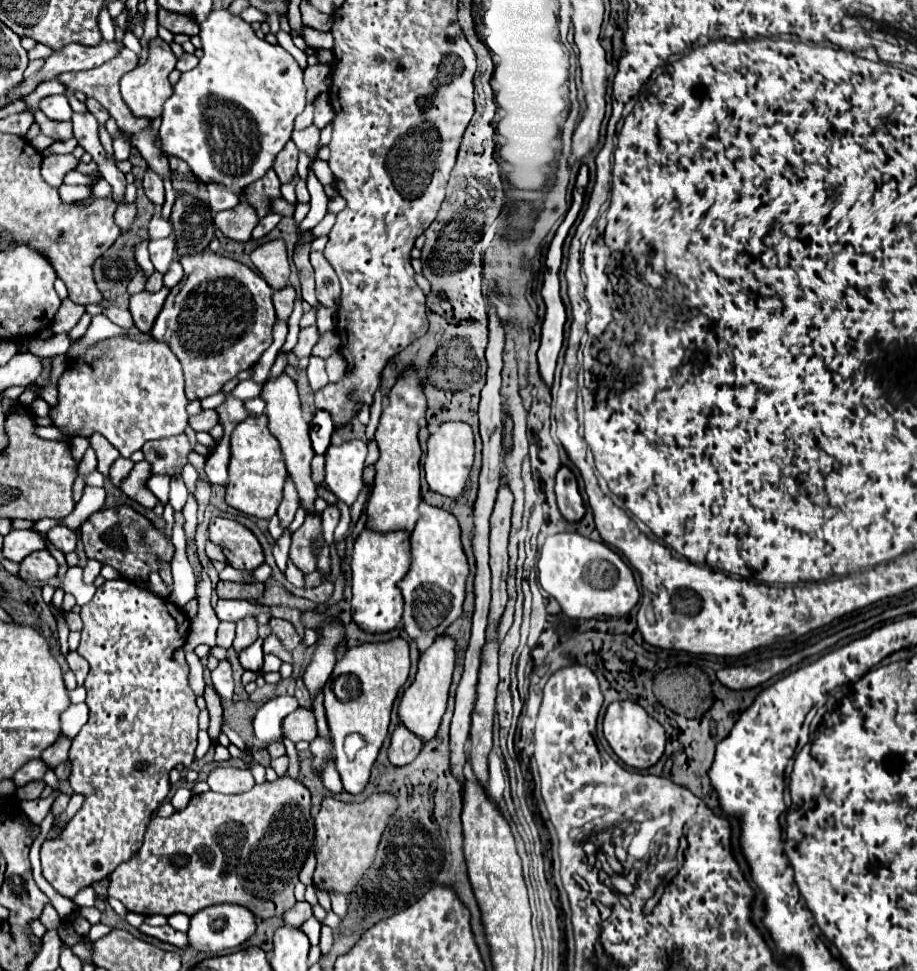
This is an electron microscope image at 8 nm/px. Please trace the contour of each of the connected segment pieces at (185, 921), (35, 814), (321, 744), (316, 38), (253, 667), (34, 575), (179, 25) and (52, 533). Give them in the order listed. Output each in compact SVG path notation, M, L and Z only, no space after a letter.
M174 913L168 917L168 925L172 925L178 931L186 931L190 927L190 917L184 913Z
M52 793L47 798L38 798L36 800L24 800L20 805L22 805L22 809L24 809L24 813L32 819L32 823L34 825L40 825L42 823L42 819L44 819L48 813L48 809L51 808L54 803L56 797L56 793Z
M316 737L312 743L310 743L310 751L314 755L314 769L320 771L324 767L324 761L332 757L332 745L330 745L330 739L324 739L324 737Z
M302 27L302 37L304 41L310 45L310 47L316 47L316 49L332 49L332 33L322 33L322 31L316 31L316 29L310 29L310 27Z
M258 639L252 647L246 647L240 653L240 665L244 667L244 671L254 671L254 673L262 669L262 639Z
M34 551L20 563L20 577L26 581L46 581L56 577L58 563L48 551Z
M158 9L158 23L166 29L170 29L172 33L186 33L186 35L198 35L198 25L192 23L190 17L180 15L180 13L170 13L166 9Z
M58 525L58 527L50 529L46 535L48 535L50 543L52 543L56 549L60 549L64 555L68 555L68 553L72 553L72 551L76 549L76 541L78 541L78 539L76 539L76 533L70 531L68 527Z

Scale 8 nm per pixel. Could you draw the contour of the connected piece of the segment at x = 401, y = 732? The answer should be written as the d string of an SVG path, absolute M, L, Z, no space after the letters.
M402 723L394 729L392 733L392 741L390 741L390 749L388 749L388 759L394 765L408 765L412 763L418 753L422 751L424 741L418 735L412 735L412 731L408 731Z

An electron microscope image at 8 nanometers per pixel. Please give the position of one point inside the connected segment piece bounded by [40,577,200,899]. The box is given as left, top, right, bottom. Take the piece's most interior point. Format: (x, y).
(143, 721)

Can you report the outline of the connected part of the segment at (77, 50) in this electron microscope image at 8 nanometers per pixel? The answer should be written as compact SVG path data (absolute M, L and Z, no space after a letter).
M104 41L94 45L94 47L84 47L80 43L72 43L60 51L54 51L44 67L22 81L20 87L16 87L16 91L12 91L12 99L20 99L28 93L32 93L36 89L38 83L42 81L52 81L56 75L64 73L64 71L84 71L84 69L94 69L102 63L106 63L108 59L112 59L116 53L120 51L120 45L116 41Z

